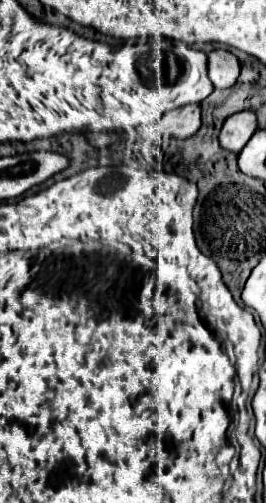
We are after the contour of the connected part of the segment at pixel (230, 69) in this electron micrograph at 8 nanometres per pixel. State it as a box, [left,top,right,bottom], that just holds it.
[208,49,240,89]

